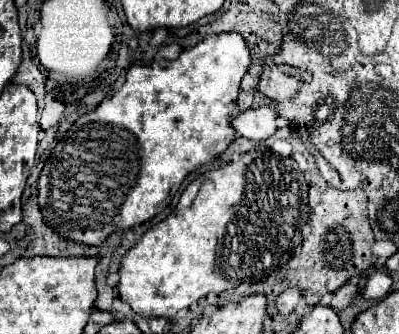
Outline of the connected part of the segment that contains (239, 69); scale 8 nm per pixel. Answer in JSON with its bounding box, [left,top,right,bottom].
[37,33,251,245]

